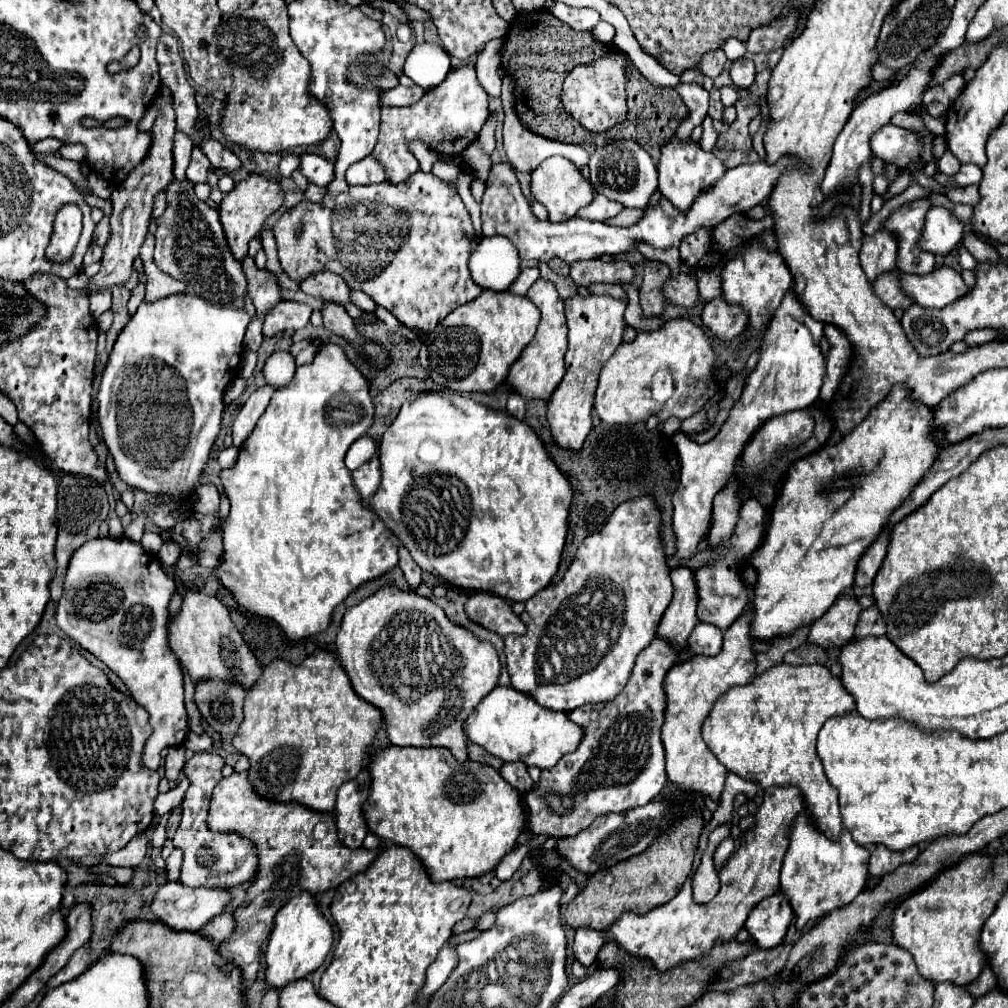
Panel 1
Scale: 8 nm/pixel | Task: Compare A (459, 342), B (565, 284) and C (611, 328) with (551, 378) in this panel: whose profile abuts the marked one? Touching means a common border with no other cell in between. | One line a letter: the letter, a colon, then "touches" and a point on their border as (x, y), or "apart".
A: touches (531, 339)
B: touches (554, 287)
C: touches (566, 350)

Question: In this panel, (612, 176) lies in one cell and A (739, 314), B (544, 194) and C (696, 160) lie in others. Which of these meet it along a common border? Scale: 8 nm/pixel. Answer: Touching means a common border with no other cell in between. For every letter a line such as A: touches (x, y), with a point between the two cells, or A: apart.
A: apart
B: touches (591, 185)
C: touches (657, 176)

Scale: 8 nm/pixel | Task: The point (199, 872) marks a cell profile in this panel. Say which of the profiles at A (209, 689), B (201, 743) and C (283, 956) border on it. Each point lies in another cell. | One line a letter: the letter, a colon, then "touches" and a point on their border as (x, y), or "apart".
A: apart
B: touches (199, 751)
C: apart

